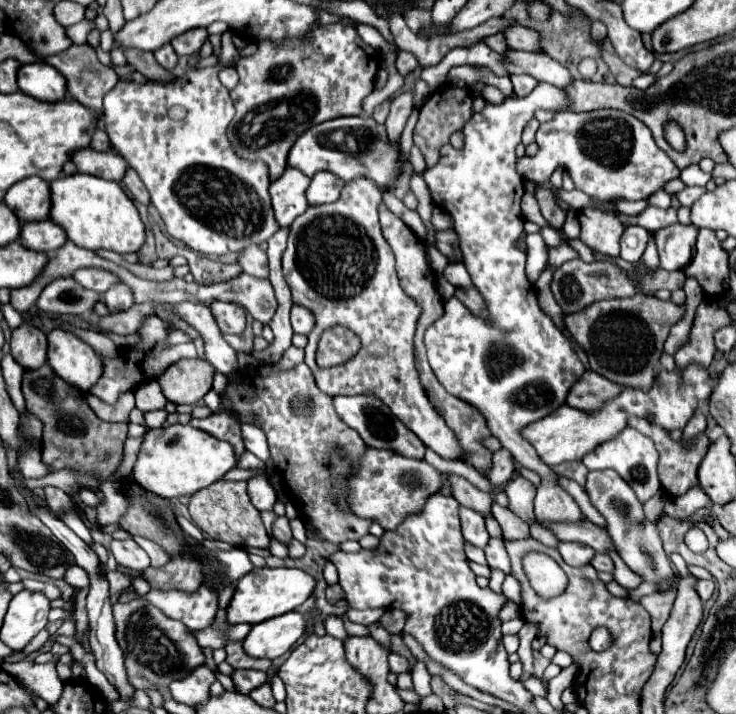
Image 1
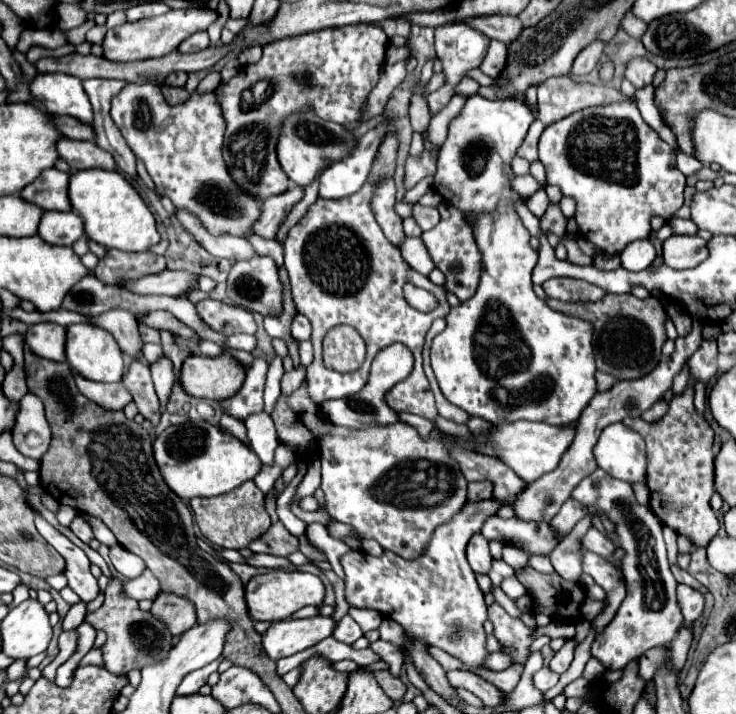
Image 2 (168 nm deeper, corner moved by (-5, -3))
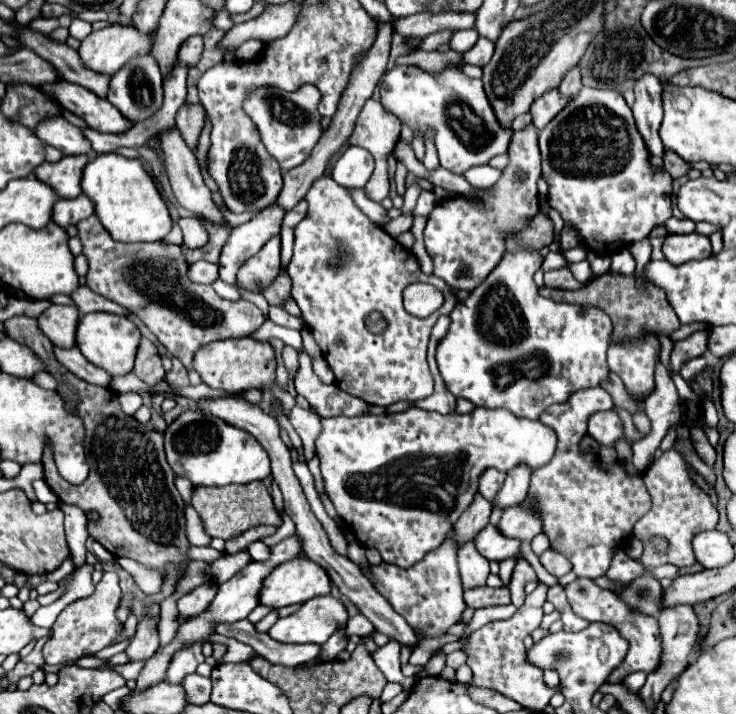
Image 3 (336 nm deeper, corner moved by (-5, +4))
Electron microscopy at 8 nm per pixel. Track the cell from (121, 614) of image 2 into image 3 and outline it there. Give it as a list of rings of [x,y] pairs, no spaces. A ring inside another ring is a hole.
[[[104,572],[92,596],[80,598],[60,612],[58,620],[52,626],[50,640],[44,644],[42,650],[46,664],[68,664],[82,658],[84,654],[96,654],[102,648],[110,646],[124,632],[124,624],[116,622],[116,606],[120,606],[120,598],[122,588],[118,582],[118,574]]]

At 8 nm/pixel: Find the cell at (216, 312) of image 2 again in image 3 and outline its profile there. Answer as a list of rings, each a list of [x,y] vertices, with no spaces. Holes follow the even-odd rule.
[[[96,216],[78,222],[78,238],[84,246],[90,270],[86,284],[96,294],[130,308],[166,346],[166,350],[180,358],[190,370],[190,384],[198,386],[202,380],[192,370],[192,356],[204,344],[220,338],[248,336],[264,322],[264,314],[248,300],[230,302],[220,298],[212,286],[194,284],[188,280],[188,264],[180,246],[166,242],[152,244],[122,244],[110,238]]]

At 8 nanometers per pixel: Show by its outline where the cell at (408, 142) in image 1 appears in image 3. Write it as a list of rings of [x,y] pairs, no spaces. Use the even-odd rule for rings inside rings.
[[[398,216],[398,218],[394,218],[384,230],[386,232],[390,232],[394,238],[398,236],[398,234],[402,234],[402,232],[406,232],[406,230],[410,230],[412,228],[412,222],[414,222],[414,218],[412,216]]]

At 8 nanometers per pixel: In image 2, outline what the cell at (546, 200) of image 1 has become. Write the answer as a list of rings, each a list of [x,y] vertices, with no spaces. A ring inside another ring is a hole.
[[[550,205],[546,209],[546,213],[540,219],[540,229],[542,229],[544,235],[554,233],[554,235],[562,237],[566,233],[566,217],[562,215],[562,211],[560,211],[558,205]]]

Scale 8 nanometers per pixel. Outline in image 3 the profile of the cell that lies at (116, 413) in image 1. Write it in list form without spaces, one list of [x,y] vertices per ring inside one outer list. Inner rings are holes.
[[[74,346],[70,350],[62,350],[62,348],[54,348],[54,354],[56,358],[62,362],[62,366],[66,366],[74,376],[82,378],[84,382],[90,382],[90,384],[96,384],[96,386],[102,386],[102,388],[110,388],[112,384],[112,376],[96,366],[92,366],[82,354],[80,350]]]

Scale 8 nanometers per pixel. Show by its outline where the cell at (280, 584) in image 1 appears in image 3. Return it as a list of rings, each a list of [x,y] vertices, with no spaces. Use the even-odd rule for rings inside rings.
[[[294,558],[278,564],[266,576],[260,590],[260,604],[284,608],[326,594],[330,594],[330,578],[324,568],[312,560]]]

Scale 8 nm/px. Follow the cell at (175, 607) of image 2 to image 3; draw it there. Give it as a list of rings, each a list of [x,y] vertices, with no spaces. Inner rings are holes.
[[[144,614],[138,622],[136,636],[130,640],[126,654],[130,660],[148,660],[160,646],[160,634],[158,634],[158,618],[152,618],[150,614]]]

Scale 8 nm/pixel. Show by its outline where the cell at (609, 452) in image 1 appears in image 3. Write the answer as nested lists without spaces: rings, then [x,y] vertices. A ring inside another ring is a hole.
[[[614,410],[608,412],[596,412],[588,420],[588,434],[598,440],[598,444],[614,448],[620,438],[624,438],[622,420]]]

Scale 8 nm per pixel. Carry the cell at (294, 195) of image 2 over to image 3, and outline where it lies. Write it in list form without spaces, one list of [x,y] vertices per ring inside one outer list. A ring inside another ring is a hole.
[[[278,204],[254,212],[252,220],[232,228],[230,238],[220,254],[220,280],[236,286],[236,272],[250,256],[254,256],[272,236],[280,232],[284,210]]]

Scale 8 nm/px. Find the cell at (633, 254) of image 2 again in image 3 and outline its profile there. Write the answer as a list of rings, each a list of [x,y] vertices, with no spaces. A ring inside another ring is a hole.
[[[628,248],[624,250],[618,250],[616,254],[610,256],[612,258],[612,268],[610,272],[616,272],[616,274],[634,274],[636,270],[636,260],[632,256],[632,252]]]

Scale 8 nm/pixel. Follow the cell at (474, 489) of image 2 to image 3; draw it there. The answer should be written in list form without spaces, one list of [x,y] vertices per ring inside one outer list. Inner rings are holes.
[[[476,494],[472,506],[458,518],[454,526],[454,540],[458,542],[458,546],[466,544],[468,540],[474,540],[474,536],[488,524],[490,512],[490,502],[482,494]]]

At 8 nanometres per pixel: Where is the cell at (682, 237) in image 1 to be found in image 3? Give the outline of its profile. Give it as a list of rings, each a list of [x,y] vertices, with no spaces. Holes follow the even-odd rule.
[[[668,234],[662,246],[664,258],[672,264],[684,264],[690,260],[702,260],[712,254],[710,238],[702,234]]]

